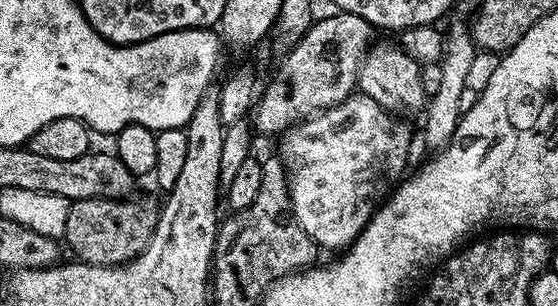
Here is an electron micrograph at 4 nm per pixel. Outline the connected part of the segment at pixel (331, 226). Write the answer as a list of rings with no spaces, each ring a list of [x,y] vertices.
[[[354,92],[350,94],[348,100],[344,104],[336,107],[335,115],[341,122],[349,122],[349,126],[309,126],[313,124],[298,124],[289,127],[284,134],[280,135],[279,142],[281,142],[280,157],[284,159],[285,172],[289,175],[289,199],[293,205],[293,215],[299,220],[299,224],[303,228],[303,232],[307,237],[313,239],[314,243],[325,246],[341,246],[344,247],[347,238],[341,234],[333,234],[341,226],[341,221],[344,220],[348,214],[353,214],[357,210],[357,206],[364,204],[368,198],[373,198],[376,194],[384,195],[402,177],[401,169],[409,162],[409,130],[404,126],[402,119],[396,114],[391,114],[384,110],[379,104],[375,104],[375,100],[371,100],[366,94]]]

